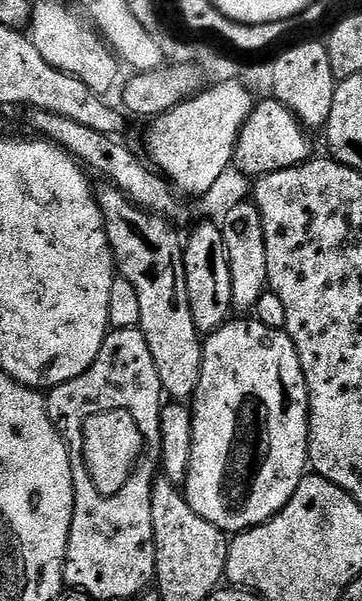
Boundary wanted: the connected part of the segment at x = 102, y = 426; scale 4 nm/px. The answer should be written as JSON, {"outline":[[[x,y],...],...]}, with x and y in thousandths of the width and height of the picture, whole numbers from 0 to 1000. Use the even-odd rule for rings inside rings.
{"outline":[[[337,677],[246,692],[227,704],[224,719],[229,724],[224,765],[262,815],[285,827],[309,827],[370,785],[378,770],[373,767],[390,754],[395,734],[401,735],[398,719],[365,687]]]}

